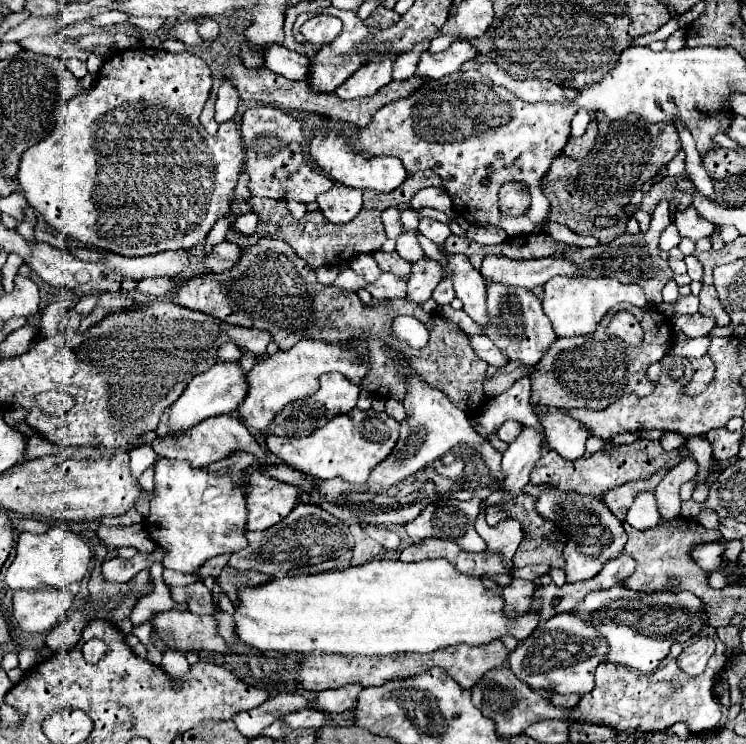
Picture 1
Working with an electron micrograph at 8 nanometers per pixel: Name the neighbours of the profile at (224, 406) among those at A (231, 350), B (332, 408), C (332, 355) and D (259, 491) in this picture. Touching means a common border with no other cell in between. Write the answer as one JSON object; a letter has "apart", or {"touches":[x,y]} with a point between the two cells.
{"A":{"touches":[228,361]},"B":"apart","C":{"touches":[247,392]},"D":"apart"}

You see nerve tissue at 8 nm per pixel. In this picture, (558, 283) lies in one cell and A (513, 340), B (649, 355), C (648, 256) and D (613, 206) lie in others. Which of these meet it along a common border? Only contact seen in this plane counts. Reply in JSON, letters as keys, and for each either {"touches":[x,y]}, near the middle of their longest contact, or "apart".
{"A":{"touches":[549,319]},"B":{"touches":[585,335]},"C":{"touches":[620,281]},"D":"apart"}

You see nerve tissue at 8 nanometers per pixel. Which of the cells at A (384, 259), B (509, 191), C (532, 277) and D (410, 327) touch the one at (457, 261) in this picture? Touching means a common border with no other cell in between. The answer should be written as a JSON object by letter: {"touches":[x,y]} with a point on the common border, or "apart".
{"A":"apart","B":"apart","C":{"touches":[482,275]},"D":"apart"}

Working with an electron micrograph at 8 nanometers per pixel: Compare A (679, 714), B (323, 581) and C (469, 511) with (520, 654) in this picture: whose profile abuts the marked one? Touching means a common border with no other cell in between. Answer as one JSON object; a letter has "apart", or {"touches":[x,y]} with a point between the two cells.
{"A":{"touches":[594,680]},"B":{"touches":[530,633]},"C":"apart"}

